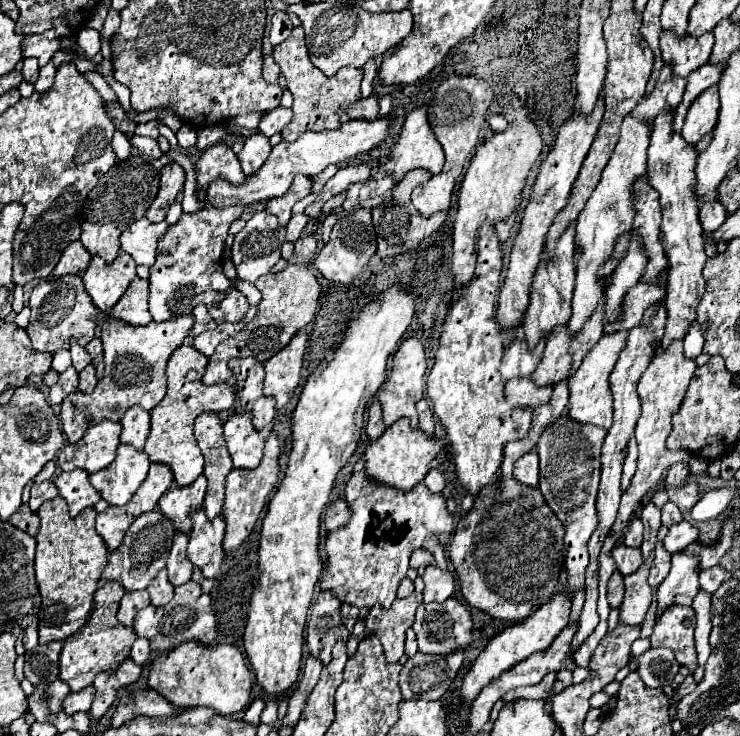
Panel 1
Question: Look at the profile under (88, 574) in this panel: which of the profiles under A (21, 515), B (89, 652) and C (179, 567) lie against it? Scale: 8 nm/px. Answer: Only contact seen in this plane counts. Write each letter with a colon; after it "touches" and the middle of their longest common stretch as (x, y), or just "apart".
A: touches (38, 524)
B: touches (89, 613)
C: apart

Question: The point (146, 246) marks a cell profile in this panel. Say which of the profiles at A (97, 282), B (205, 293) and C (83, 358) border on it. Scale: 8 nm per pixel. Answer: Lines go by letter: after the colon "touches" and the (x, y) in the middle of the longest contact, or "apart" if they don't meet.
A: touches (130, 256)
B: touches (156, 246)
C: apart

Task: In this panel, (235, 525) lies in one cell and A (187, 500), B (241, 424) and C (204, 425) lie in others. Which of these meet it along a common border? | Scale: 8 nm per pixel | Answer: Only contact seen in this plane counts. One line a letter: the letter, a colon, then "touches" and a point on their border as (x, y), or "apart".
A: apart
B: touches (261, 458)
C: touches (224, 490)

